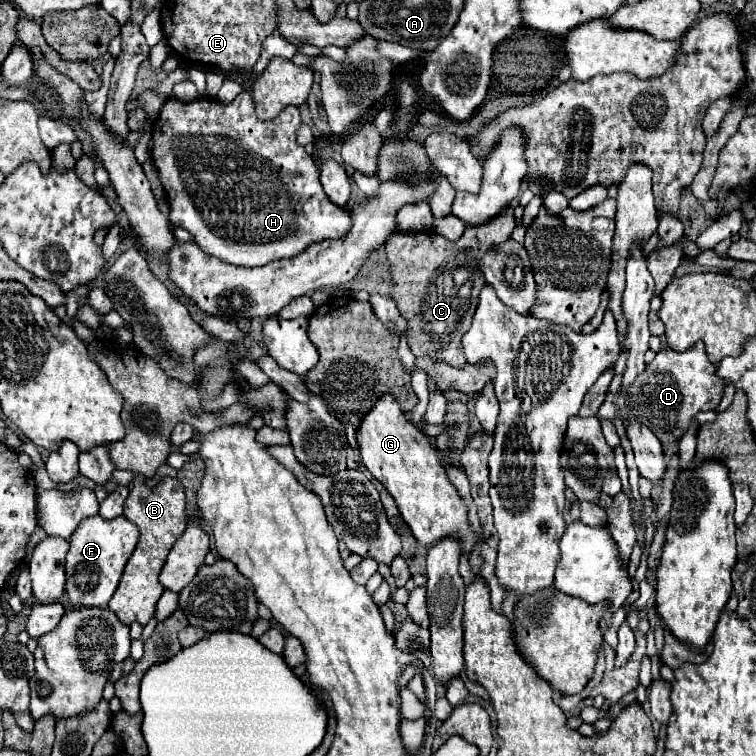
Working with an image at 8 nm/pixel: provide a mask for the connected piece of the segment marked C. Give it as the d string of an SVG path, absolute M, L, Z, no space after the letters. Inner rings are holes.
M507 208L499 218L493 218L491 222L485 222L481 226L467 226L463 236L457 242L449 242L443 236L435 234L433 230L421 230L413 234L393 234L391 240L385 244L389 272L393 290L391 296L397 302L397 308L401 316L407 320L407 342L409 350L415 358L429 356L437 362L445 362L449 366L461 368L465 366L463 350L459 350L459 340L471 326L471 318L475 314L475 306L479 302L479 290L487 286L487 280L483 278L483 272L475 272L475 264L487 254L487 250L497 250L503 242L511 238L511 232L515 230L515 216L513 210Z

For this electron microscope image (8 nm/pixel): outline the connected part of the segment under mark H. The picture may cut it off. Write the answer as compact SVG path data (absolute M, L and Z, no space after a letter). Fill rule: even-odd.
M241 92L229 104L221 104L215 98L197 98L193 102L181 102L177 98L167 98L163 108L161 108L161 112L159 112L159 116L157 116L157 120L153 122L153 152L151 152L151 156L153 156L153 164L157 166L161 184L165 188L165 192L167 192L167 202L169 202L169 208L171 208L169 222L173 226L189 230L193 234L197 246L205 254L211 254L211 256L215 256L215 258L219 258L223 262L237 264L237 266L263 266L263 264L273 262L273 260L297 256L299 252L303 252L313 242L321 242L321 240L327 240L327 238L343 238L351 228L351 216L349 216L349 212L345 212L345 208L335 206L327 198L327 194L323 194L323 186L319 182L319 166L317 166L317 162L295 140L295 130L299 128L299 124L301 124L299 108L295 108L295 106L287 106L275 120L261 122L257 118L257 114L255 114L253 96L249 92Z

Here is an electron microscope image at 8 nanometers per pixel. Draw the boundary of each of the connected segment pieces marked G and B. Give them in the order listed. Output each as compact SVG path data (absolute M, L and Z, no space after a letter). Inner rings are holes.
M387 394L379 398L375 408L363 418L357 430L357 442L365 468L393 496L401 518L407 522L419 544L429 548L439 540L453 536L463 544L463 552L469 554L473 550L477 534L469 526L465 500L449 482L431 440L407 420L395 398Z
M163 478L155 488L147 488L145 484L137 482L137 484L133 484L133 488L129 492L123 514L133 524L137 524L141 536L139 536L137 548L135 548L133 556L129 558L125 572L121 576L121 582L119 582L115 594L111 596L111 602L107 608L111 612L115 612L119 622L123 622L125 626L131 626L133 622L139 622L141 626L145 626L151 620L157 600L161 598L161 594L165 590L159 582L159 572L161 572L165 558L171 552L173 544L187 528L183 486L175 478Z

